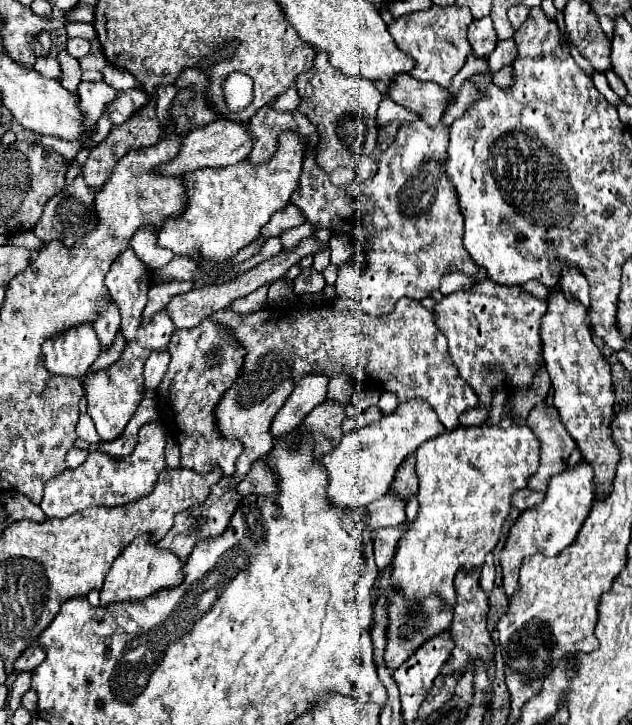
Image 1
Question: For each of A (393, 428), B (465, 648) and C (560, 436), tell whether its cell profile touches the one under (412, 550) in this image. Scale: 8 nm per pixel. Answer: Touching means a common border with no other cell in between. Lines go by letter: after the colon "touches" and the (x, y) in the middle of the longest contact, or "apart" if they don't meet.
A: touches (429, 439)
B: touches (454, 584)
C: touches (539, 452)

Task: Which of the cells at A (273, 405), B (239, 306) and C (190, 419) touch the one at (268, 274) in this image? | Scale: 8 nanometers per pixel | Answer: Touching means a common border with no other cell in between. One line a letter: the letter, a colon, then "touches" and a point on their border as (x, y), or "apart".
A: touches (220, 309)
B: touches (249, 293)
C: touches (195, 325)

